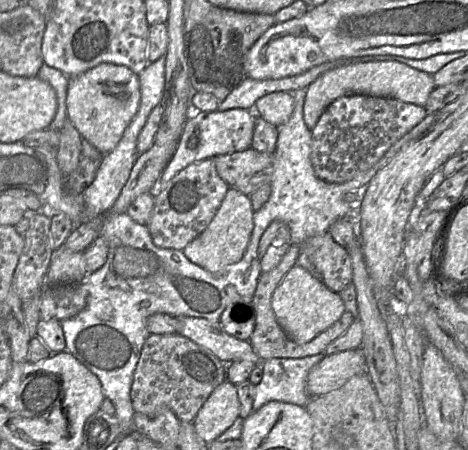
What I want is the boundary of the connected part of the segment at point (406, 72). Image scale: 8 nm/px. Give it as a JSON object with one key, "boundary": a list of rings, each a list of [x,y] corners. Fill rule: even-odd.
{"boundary":[[[372,61],[337,67],[323,73],[307,87],[303,106],[304,122],[312,130],[324,110],[334,100],[354,94],[393,98],[405,103],[425,106],[435,87],[433,75],[400,62]]]}

